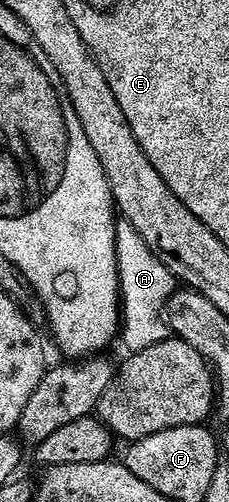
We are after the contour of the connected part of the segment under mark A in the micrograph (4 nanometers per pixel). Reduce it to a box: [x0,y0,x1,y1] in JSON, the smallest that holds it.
[114,217,177,352]

